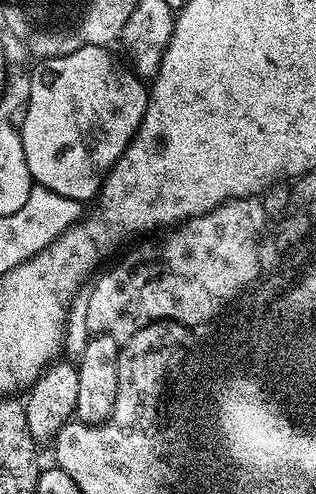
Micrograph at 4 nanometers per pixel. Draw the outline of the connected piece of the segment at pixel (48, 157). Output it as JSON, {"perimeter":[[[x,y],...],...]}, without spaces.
{"perimeter":[[[81,45],[78,49],[68,49],[59,55],[49,56],[48,61],[44,61],[36,69],[36,74],[31,75],[28,81],[29,93],[26,98],[28,110],[24,113],[24,122],[19,122],[18,128],[22,141],[22,147],[25,149],[26,164],[29,167],[29,173],[33,182],[37,186],[56,192],[58,195],[65,196],[66,199],[72,199],[81,203],[88,203],[88,200],[95,198],[101,187],[104,185],[104,178],[112,169],[113,163],[117,161],[126,151],[126,147],[132,141],[132,137],[138,131],[138,127],[144,118],[144,112],[148,106],[149,90],[146,88],[145,82],[137,77],[131,68],[119,65],[114,58],[108,54],[109,50],[102,45]]]}

